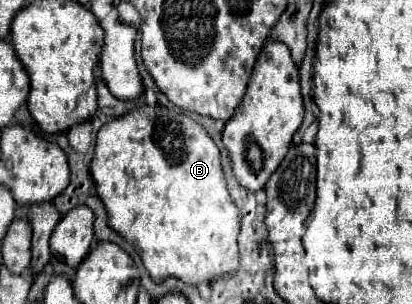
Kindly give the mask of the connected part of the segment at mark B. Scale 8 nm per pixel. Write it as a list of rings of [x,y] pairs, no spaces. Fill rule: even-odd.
[[[142,105],[138,111],[114,119],[98,131],[90,171],[96,193],[108,211],[108,225],[134,247],[156,283],[176,277],[186,285],[198,287],[204,281],[210,283],[238,271],[240,211],[226,187],[220,149],[200,123],[182,113],[172,111],[170,115],[166,107]]]

